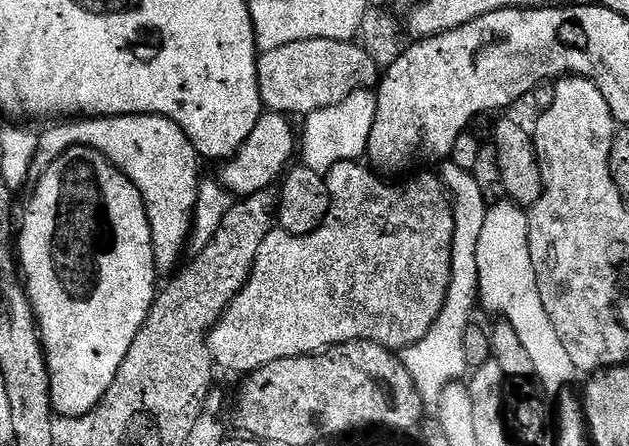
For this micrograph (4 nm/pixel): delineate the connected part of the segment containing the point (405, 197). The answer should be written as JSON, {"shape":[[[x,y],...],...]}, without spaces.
{"shape":[[[360,161],[335,164],[335,168],[329,170],[325,182],[326,188],[329,189],[330,204],[317,230],[311,231],[309,235],[274,232],[267,236],[267,240],[263,240],[263,244],[259,244],[259,256],[255,256],[255,264],[247,284],[235,296],[235,300],[231,300],[225,315],[217,321],[216,328],[209,334],[211,356],[220,369],[222,366],[225,370],[234,370],[235,373],[241,374],[240,376],[248,376],[275,360],[294,358],[304,354],[320,354],[322,350],[328,350],[331,346],[348,342],[374,342],[380,346],[386,346],[388,350],[400,352],[411,344],[423,340],[431,324],[435,324],[447,298],[453,271],[453,237],[455,236],[453,204],[445,183],[436,173],[433,173],[421,174],[418,178],[403,183],[402,186],[392,186],[389,183],[392,181],[378,176],[368,165]]]}

